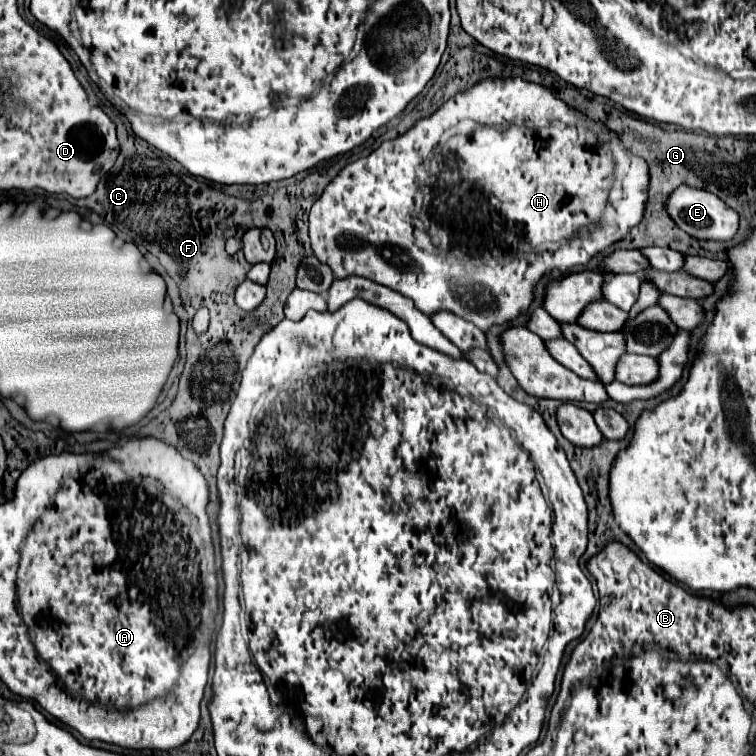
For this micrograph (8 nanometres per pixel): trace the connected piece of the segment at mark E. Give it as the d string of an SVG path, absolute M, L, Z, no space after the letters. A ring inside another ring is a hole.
M682 185L674 189L670 197L666 197L666 213L670 219L688 235L696 239L718 239L718 241L728 241L734 237L738 229L738 215L734 209L730 209L724 201L714 197L714 193L700 191L688 185Z

